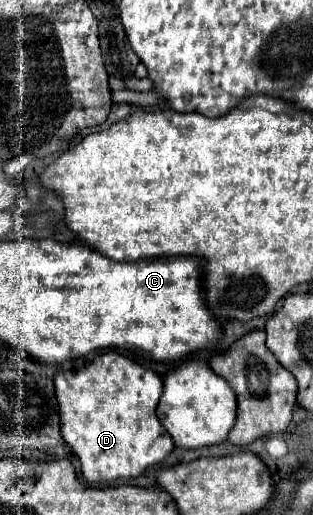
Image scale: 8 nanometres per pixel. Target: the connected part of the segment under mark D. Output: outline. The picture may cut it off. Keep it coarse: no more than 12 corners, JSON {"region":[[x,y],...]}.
{"region":[[115,351],[55,373],[61,435],[89,483],[173,451],[163,381]]}

